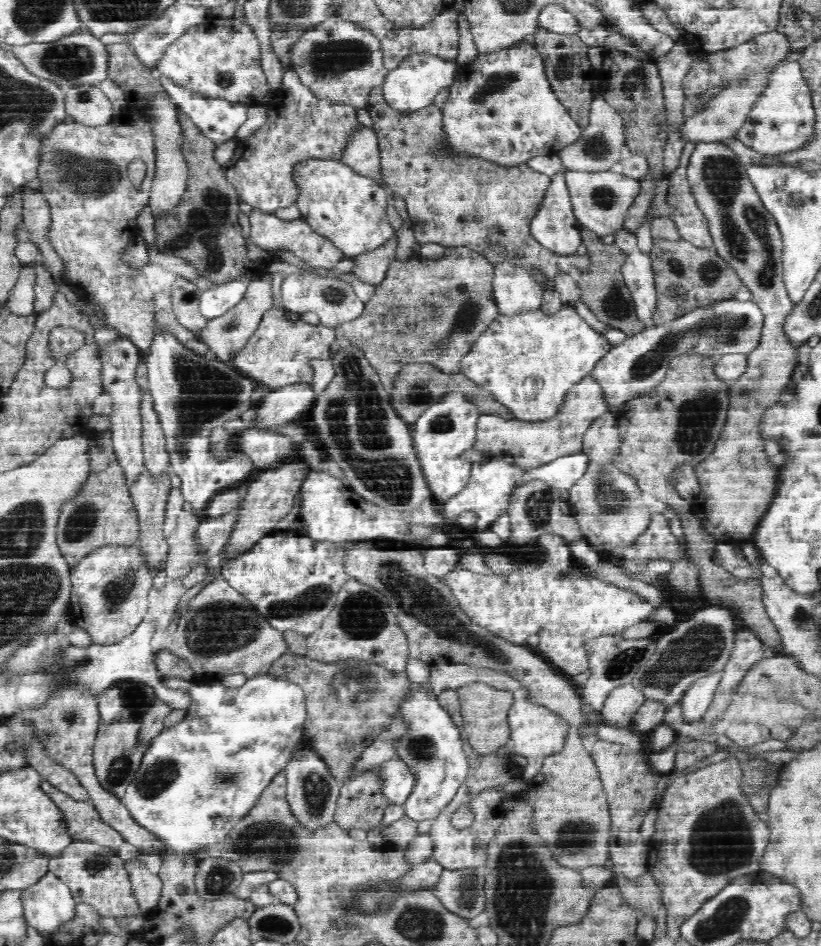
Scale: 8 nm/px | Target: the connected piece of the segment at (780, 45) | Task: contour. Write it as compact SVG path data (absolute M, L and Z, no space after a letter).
M774 29L756 34L754 38L740 43L739 46L710 53L710 65L716 79L721 78L727 81L728 85L711 100L708 110L694 113L676 128L680 139L695 143L721 142L724 138L737 134L746 120L746 114L756 102L756 96L768 81L767 76L770 70L782 62L789 52L789 38Z

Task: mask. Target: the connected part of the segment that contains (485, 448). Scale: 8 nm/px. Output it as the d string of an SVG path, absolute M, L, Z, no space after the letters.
M592 375L578 382L564 410L558 416L544 422L527 422L504 419L492 414L481 414L478 420L478 438L474 449L492 458L505 458L524 469L541 466L558 458L583 450L583 437L596 418L610 412L610 400L604 387Z

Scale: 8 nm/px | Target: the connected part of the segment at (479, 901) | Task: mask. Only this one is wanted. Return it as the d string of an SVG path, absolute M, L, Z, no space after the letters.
M484 866L448 870L443 868L431 890L439 902L451 913L472 922L485 912L486 881Z

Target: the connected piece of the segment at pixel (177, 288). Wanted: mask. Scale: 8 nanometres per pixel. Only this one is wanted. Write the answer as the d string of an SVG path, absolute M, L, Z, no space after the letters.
M178 278L172 288L174 314L178 322L196 332L202 332L209 321L198 310L200 292L195 284L184 278Z

